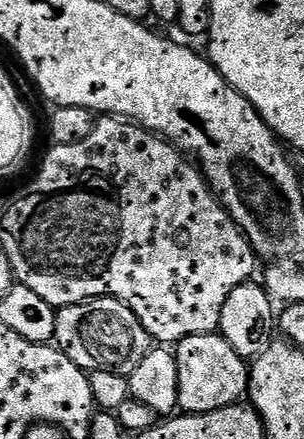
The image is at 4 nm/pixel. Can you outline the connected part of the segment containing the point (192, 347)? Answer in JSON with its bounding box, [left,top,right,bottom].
[173,334,248,414]

